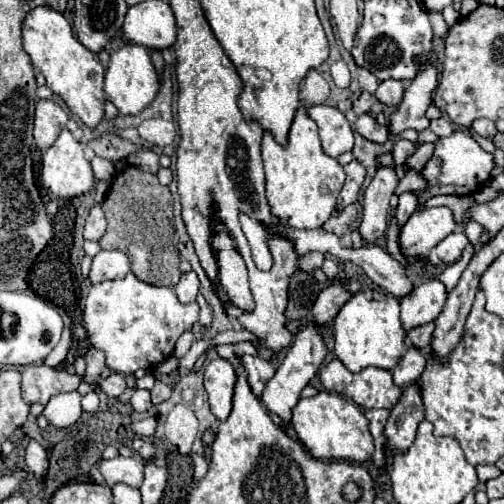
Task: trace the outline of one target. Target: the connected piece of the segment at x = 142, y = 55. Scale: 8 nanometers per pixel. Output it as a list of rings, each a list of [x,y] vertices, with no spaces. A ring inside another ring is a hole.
[[[124,43],[118,51],[110,53],[104,91],[108,93],[108,99],[116,105],[116,109],[122,115],[138,115],[148,103],[152,103],[158,93],[158,75],[152,65],[150,51],[142,45]]]

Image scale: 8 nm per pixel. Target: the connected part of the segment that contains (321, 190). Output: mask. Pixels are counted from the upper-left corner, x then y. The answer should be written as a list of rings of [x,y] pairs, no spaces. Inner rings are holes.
[[[304,107],[296,111],[286,147],[278,145],[272,135],[264,133],[262,159],[266,169],[266,199],[272,215],[294,229],[322,227],[336,209],[336,197],[344,185],[344,169],[336,159],[322,151],[318,127],[306,115]]]

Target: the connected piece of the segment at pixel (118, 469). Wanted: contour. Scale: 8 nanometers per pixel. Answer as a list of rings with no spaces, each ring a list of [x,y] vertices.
[[[114,457],[100,463],[100,473],[104,475],[108,487],[116,483],[126,483],[130,487],[140,487],[144,481],[144,463],[138,457]]]

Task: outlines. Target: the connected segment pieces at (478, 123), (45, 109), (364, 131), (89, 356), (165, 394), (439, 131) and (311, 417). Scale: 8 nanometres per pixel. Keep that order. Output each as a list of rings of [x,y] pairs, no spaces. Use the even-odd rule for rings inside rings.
[[[476,119],[476,121],[472,123],[472,129],[474,129],[476,133],[480,133],[482,137],[488,137],[488,139],[492,139],[492,137],[496,135],[496,125],[494,125],[490,119]]]
[[[40,99],[36,103],[36,119],[34,119],[34,143],[38,149],[48,149],[58,133],[66,127],[68,115],[64,109],[52,99]]]
[[[360,115],[356,121],[356,131],[372,141],[372,143],[386,143],[388,141],[388,129],[384,125],[378,125],[376,119],[372,119],[370,115]]]
[[[90,347],[84,359],[86,359],[86,365],[88,365],[86,373],[84,373],[84,381],[90,381],[90,383],[92,381],[100,381],[100,373],[106,367],[106,363],[104,363],[104,351]]]
[[[156,381],[154,389],[152,389],[152,403],[154,403],[154,405],[160,405],[162,401],[170,399],[170,395],[172,395],[172,387],[168,387],[168,385]]]
[[[442,115],[442,117],[436,119],[436,121],[432,121],[432,123],[430,123],[430,129],[432,129],[438,137],[448,137],[448,135],[452,135],[452,131],[454,131],[452,121],[450,121],[446,115]]]
[[[320,391],[310,399],[300,399],[292,411],[290,423],[296,429],[300,441],[312,451],[314,457],[336,461],[368,461],[374,451],[372,435],[368,431],[368,419],[356,403],[344,399],[342,395]]]

